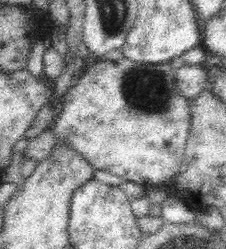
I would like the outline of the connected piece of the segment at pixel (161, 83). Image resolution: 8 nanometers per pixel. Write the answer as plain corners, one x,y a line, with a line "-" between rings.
126,57
118,58
115,62
100,58
99,61
88,65
82,72
78,74
75,84
66,92
64,100
62,100
62,111
58,114
58,118
51,123
50,128
54,131
57,141
66,141
72,143
72,147
92,165
95,169
106,170
120,176
123,181
130,180
144,187
156,186
160,183
169,181
181,167
181,162
184,156
185,144
188,138
191,121
191,99
184,98
178,91
175,85
175,69
169,62
165,63
138,63

